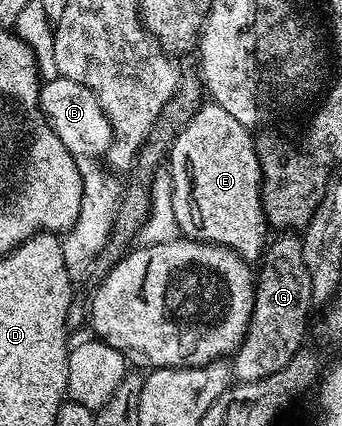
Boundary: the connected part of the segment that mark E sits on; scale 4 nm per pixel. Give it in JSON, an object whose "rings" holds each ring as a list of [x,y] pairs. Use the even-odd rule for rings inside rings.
{"rings":[[[213,101],[203,102],[197,113],[173,136],[168,167],[169,163],[172,213],[176,213],[179,232],[187,239],[201,239],[203,243],[217,243],[219,247],[236,251],[241,259],[257,260],[268,242],[268,224],[262,208],[262,166],[251,128],[240,125],[232,113],[220,109]]]}

